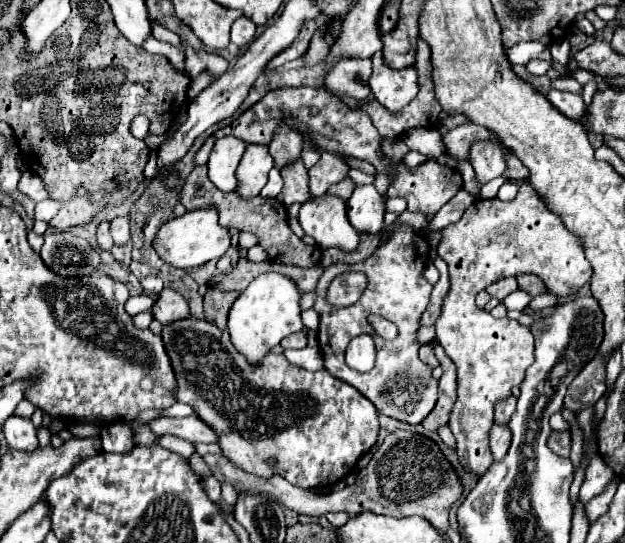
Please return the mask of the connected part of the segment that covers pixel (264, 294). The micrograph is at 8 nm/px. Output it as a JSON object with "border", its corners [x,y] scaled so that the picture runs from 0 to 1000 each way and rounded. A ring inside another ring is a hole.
{"border":[[[424,501],[414,505],[376,552],[370,575],[366,575],[366,615],[370,630],[386,652],[398,659],[398,667],[414,667],[421,652],[427,652],[437,637],[450,630],[450,622],[488,608],[482,593],[482,567],[478,567],[482,534],[475,523],[446,505],[446,501]]]}

